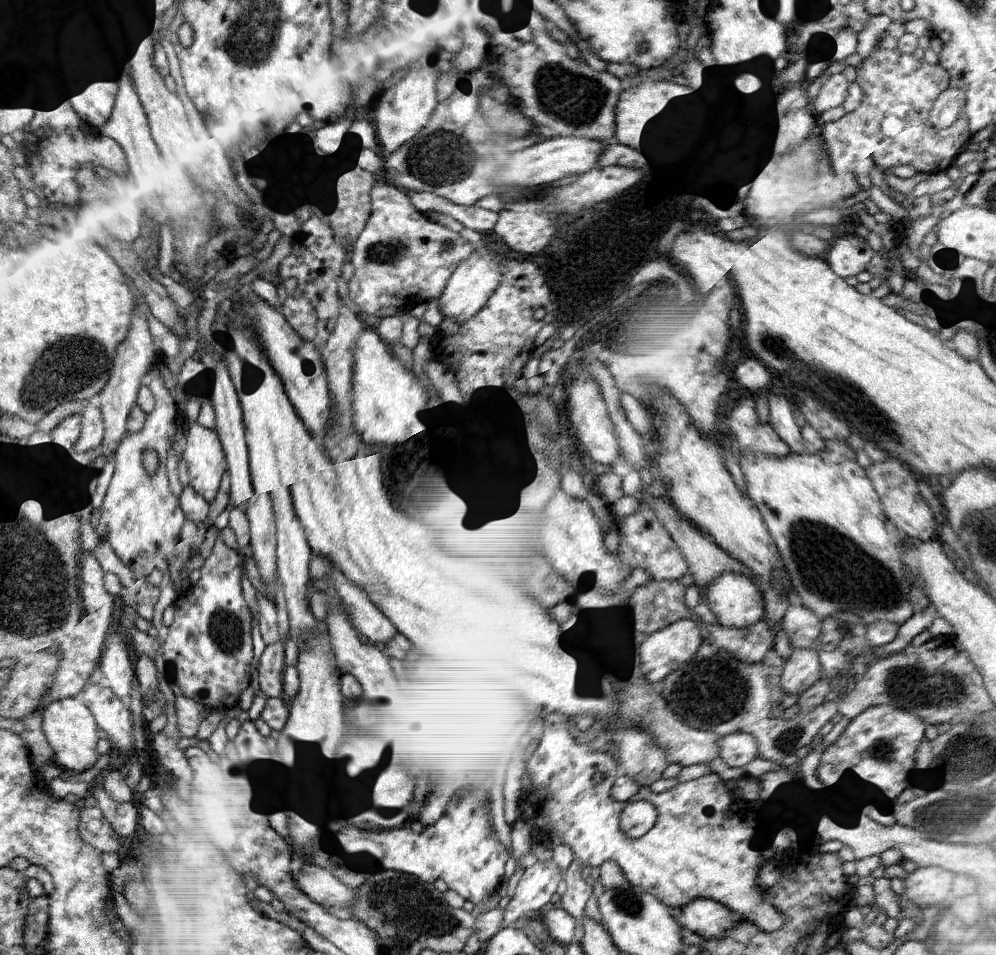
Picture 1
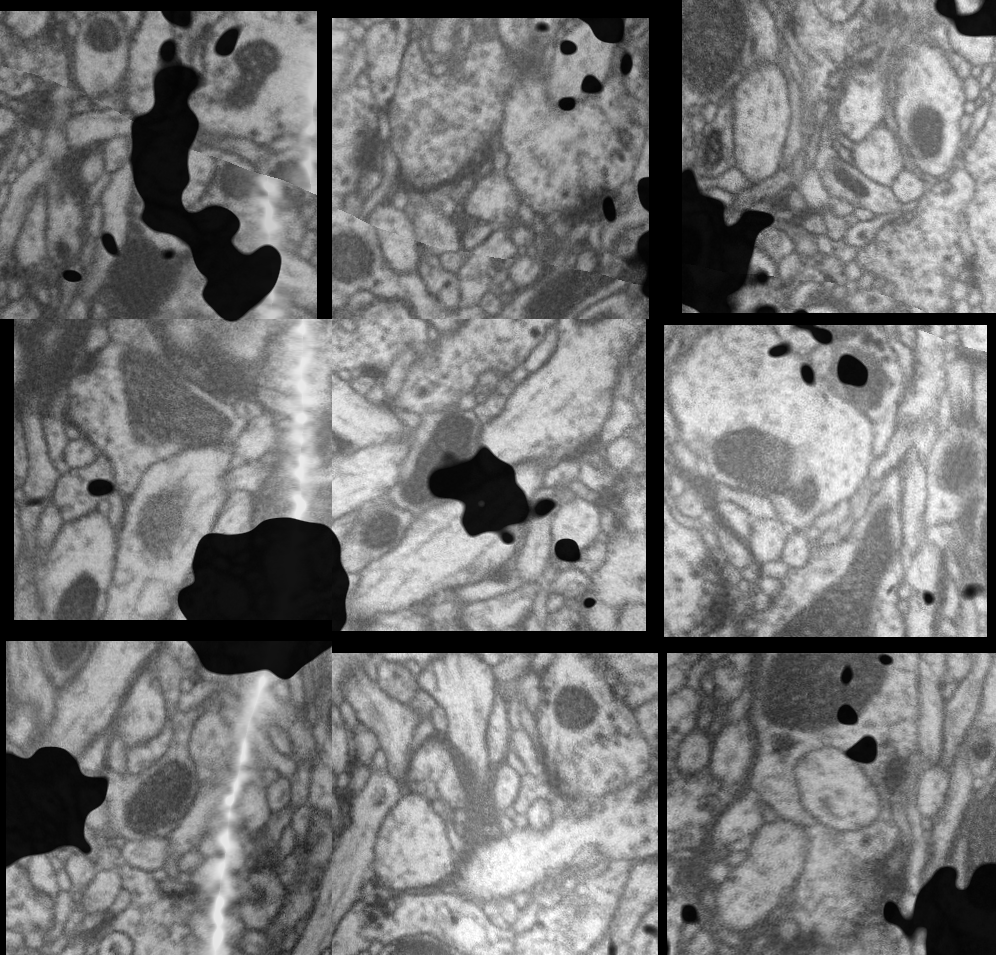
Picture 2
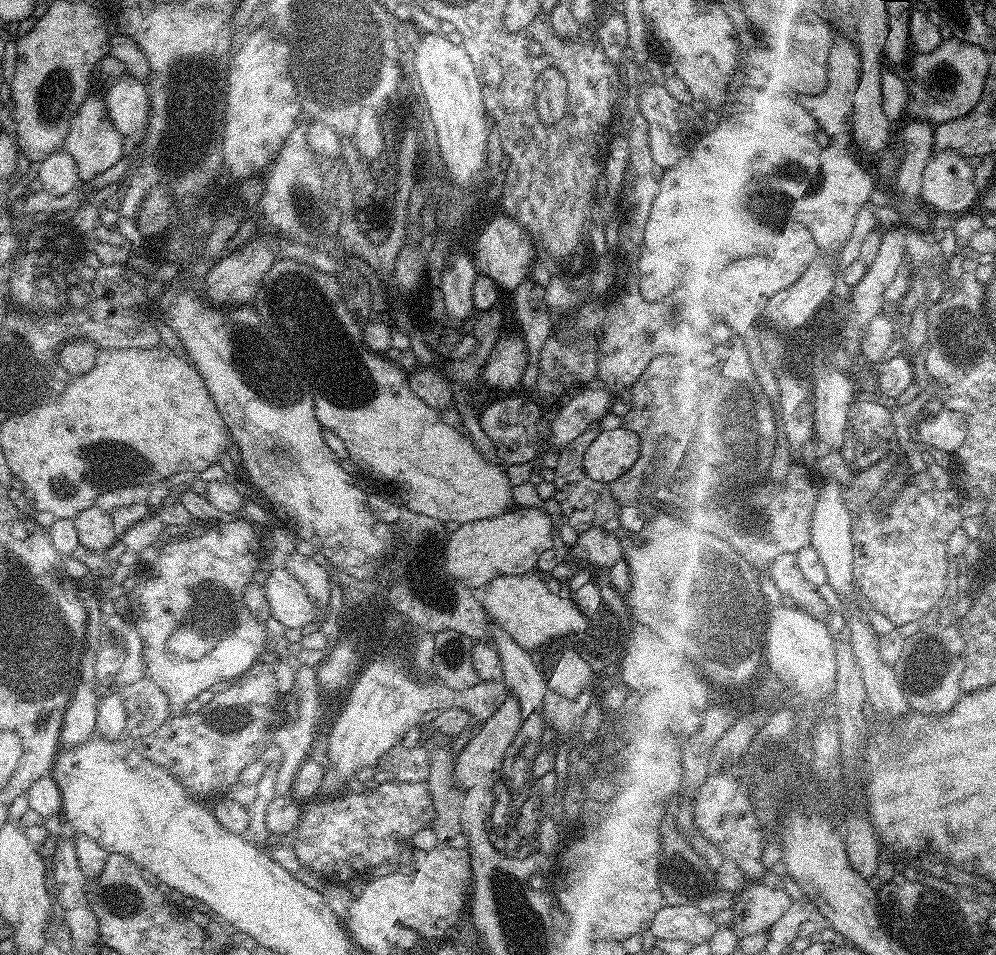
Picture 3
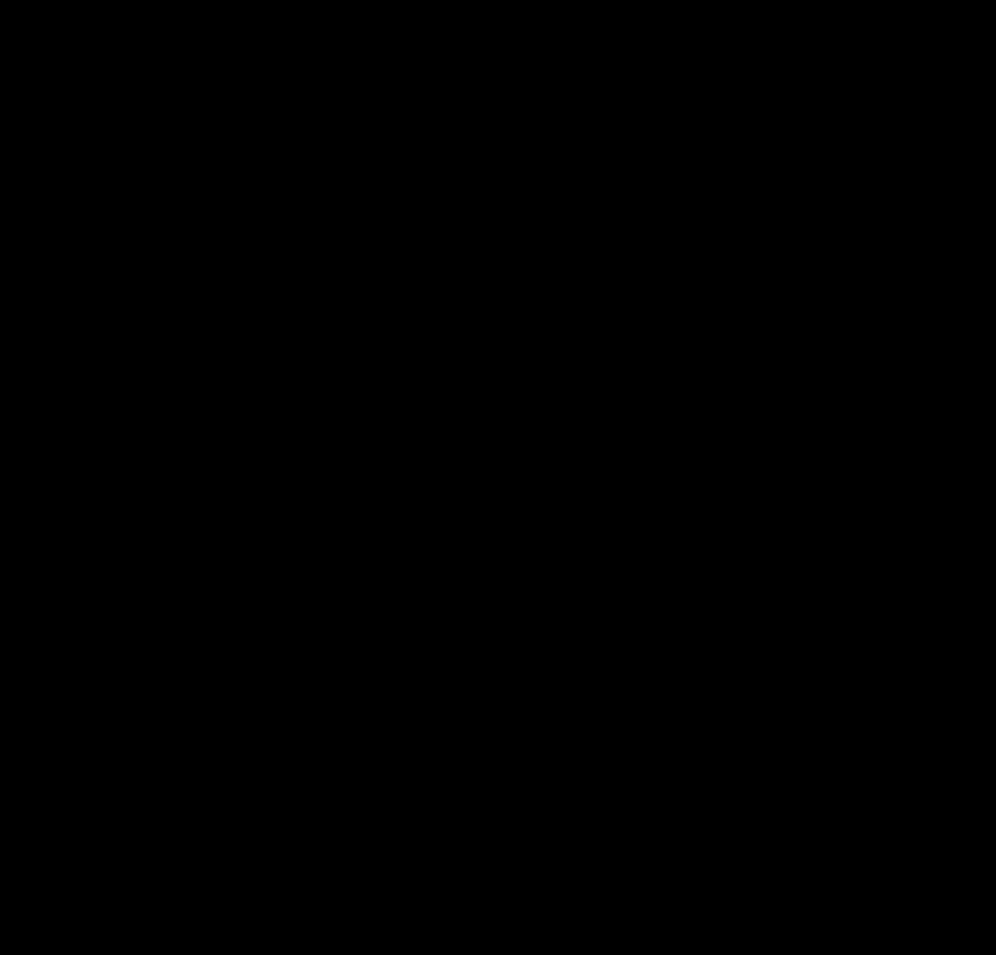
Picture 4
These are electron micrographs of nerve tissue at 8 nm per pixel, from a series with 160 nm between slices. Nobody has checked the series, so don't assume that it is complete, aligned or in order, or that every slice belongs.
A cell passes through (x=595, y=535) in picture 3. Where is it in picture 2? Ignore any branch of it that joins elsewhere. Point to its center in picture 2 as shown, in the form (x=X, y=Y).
(x=258, y=438)

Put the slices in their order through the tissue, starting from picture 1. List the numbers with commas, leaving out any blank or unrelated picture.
1, 2, 3

